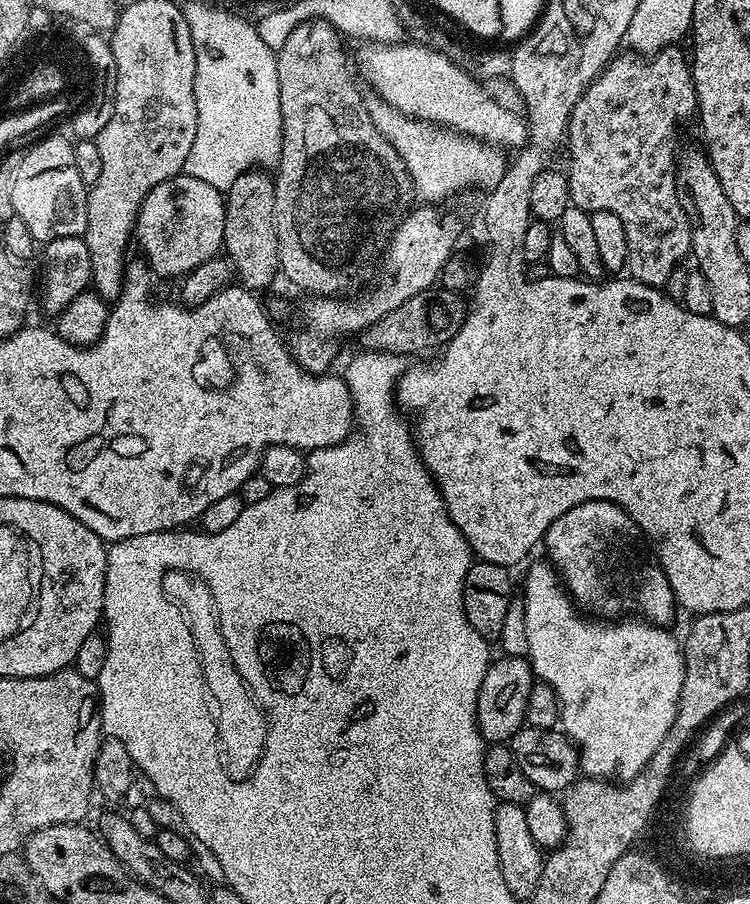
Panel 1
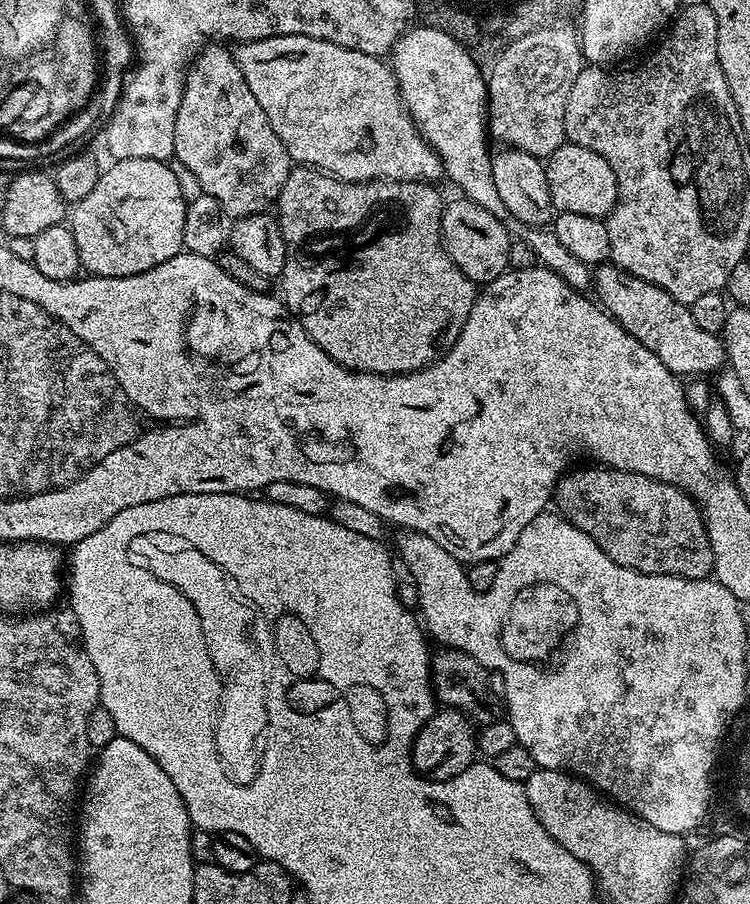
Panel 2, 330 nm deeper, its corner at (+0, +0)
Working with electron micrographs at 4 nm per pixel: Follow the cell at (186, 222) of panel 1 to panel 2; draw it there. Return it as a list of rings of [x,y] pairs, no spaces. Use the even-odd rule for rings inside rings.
[[[126,158],[109,165],[101,171],[98,186],[70,208],[70,227],[74,242],[78,242],[81,269],[94,276],[133,276],[154,270],[154,266],[162,266],[162,262],[179,256],[185,251],[183,230],[187,203],[184,188],[176,177],[177,169],[154,158]]]

